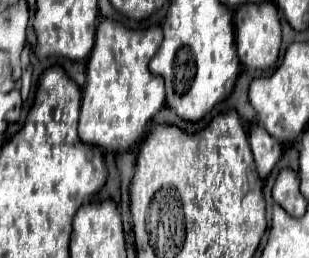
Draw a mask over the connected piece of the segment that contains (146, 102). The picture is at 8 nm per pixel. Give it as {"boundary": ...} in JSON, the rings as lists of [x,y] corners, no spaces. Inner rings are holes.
{"boundary":[[[101,20],[95,46],[87,60],[87,84],[83,88],[79,140],[95,144],[103,152],[125,152],[147,134],[147,124],[165,106],[165,86],[159,76],[149,72],[151,56],[163,42],[163,30],[151,26],[147,30],[129,30],[115,20]]]}

